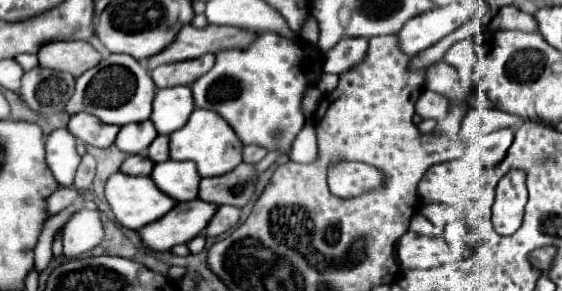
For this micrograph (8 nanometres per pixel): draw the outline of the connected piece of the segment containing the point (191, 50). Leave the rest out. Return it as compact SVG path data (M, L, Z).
M183 26L177 32L177 38L161 50L161 54L155 54L153 58L147 58L149 70L153 66L161 66L165 62L179 62L179 60L191 60L199 58L207 52L217 52L225 48L245 48L253 40L253 34L243 28L235 26L205 26L205 28L193 28Z

